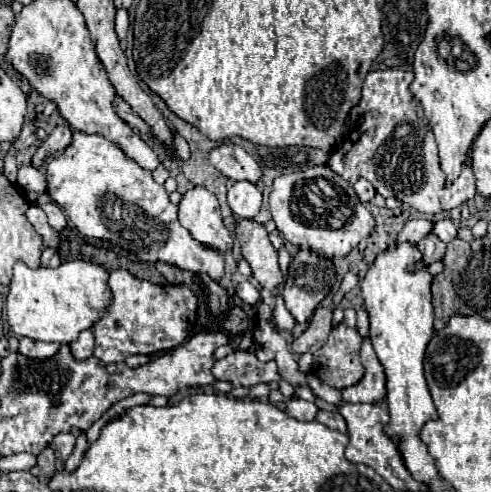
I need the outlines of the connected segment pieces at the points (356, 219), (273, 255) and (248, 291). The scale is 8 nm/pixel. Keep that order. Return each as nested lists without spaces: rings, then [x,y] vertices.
[[[313,166],[305,172],[293,172],[275,178],[269,208],[277,230],[291,244],[307,244],[309,250],[333,260],[347,256],[361,240],[367,240],[375,230],[373,214],[347,182],[333,174],[327,166]]]
[[[239,220],[235,228],[241,242],[241,254],[253,270],[253,278],[267,290],[275,290],[281,282],[281,270],[277,264],[277,250],[269,242],[267,230],[255,220]]]
[[[245,280],[245,282],[241,282],[239,286],[237,286],[237,296],[243,300],[243,302],[247,302],[247,304],[257,304],[259,302],[259,290],[255,288],[255,284],[251,284],[249,280]]]

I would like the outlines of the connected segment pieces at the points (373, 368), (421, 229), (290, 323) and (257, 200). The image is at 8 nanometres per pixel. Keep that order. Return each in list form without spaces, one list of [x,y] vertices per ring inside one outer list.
[[[365,338],[363,346],[361,346],[361,364],[365,368],[365,374],[359,380],[359,384],[353,384],[353,386],[341,390],[343,400],[345,402],[381,402],[387,394],[385,372],[371,348],[369,338]]]
[[[409,220],[405,226],[403,226],[403,230],[399,232],[399,236],[397,236],[397,244],[401,244],[401,242],[409,242],[409,244],[417,244],[423,236],[427,236],[429,232],[431,232],[431,228],[433,228],[433,224],[431,222],[427,222],[427,220]]]
[[[281,294],[275,298],[273,316],[275,316],[275,328],[277,328],[277,330],[293,330],[295,320],[293,320],[293,316],[289,314],[289,310],[285,308],[285,300],[283,300]]]
[[[247,180],[235,182],[227,192],[227,204],[237,218],[255,218],[263,204],[261,190]]]

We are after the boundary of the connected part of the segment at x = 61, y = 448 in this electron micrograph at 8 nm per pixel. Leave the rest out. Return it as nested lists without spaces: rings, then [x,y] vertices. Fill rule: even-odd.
[[[69,432],[69,434],[57,434],[57,436],[53,438],[51,448],[55,450],[59,464],[63,464],[63,462],[69,458],[69,454],[71,454],[73,448],[75,448],[75,442],[77,442],[77,438],[75,438],[71,432]]]

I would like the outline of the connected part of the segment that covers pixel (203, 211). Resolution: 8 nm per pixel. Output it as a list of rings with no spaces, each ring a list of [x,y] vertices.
[[[189,188],[179,202],[179,222],[191,232],[195,240],[217,252],[233,250],[233,236],[225,228],[221,208],[205,188]]]

